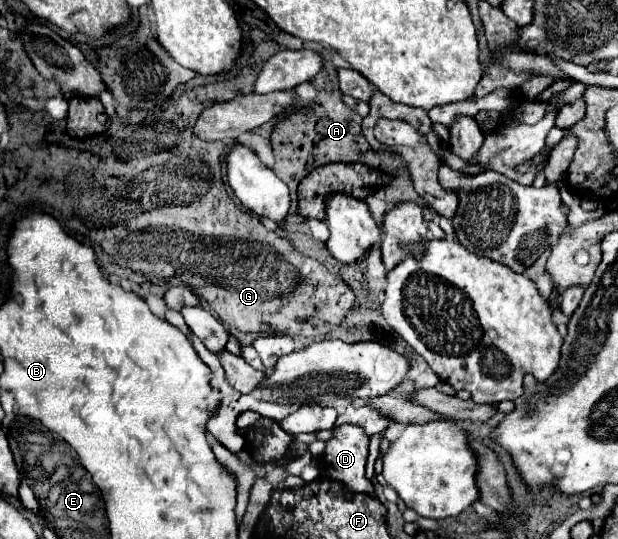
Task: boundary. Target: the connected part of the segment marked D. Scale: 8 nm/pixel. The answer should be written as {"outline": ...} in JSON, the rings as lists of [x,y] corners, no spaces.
{"outline":[[[338,426],[334,436],[326,440],[322,460],[328,478],[342,482],[352,492],[374,496],[374,486],[366,478],[368,442],[370,440],[360,426]]]}

